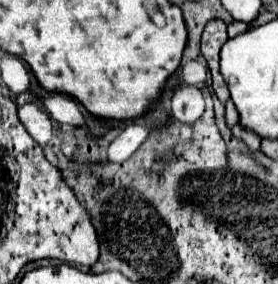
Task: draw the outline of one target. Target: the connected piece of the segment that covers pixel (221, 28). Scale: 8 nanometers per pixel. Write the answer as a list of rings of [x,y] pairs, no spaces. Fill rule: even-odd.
[[[214,19],[206,25],[204,33],[202,33],[202,55],[206,57],[208,61],[208,67],[210,67],[210,73],[212,73],[212,87],[214,91],[224,91],[226,89],[226,83],[220,75],[220,69],[218,69],[218,61],[220,61],[220,49],[222,45],[226,43],[226,25],[224,21],[220,19]]]

